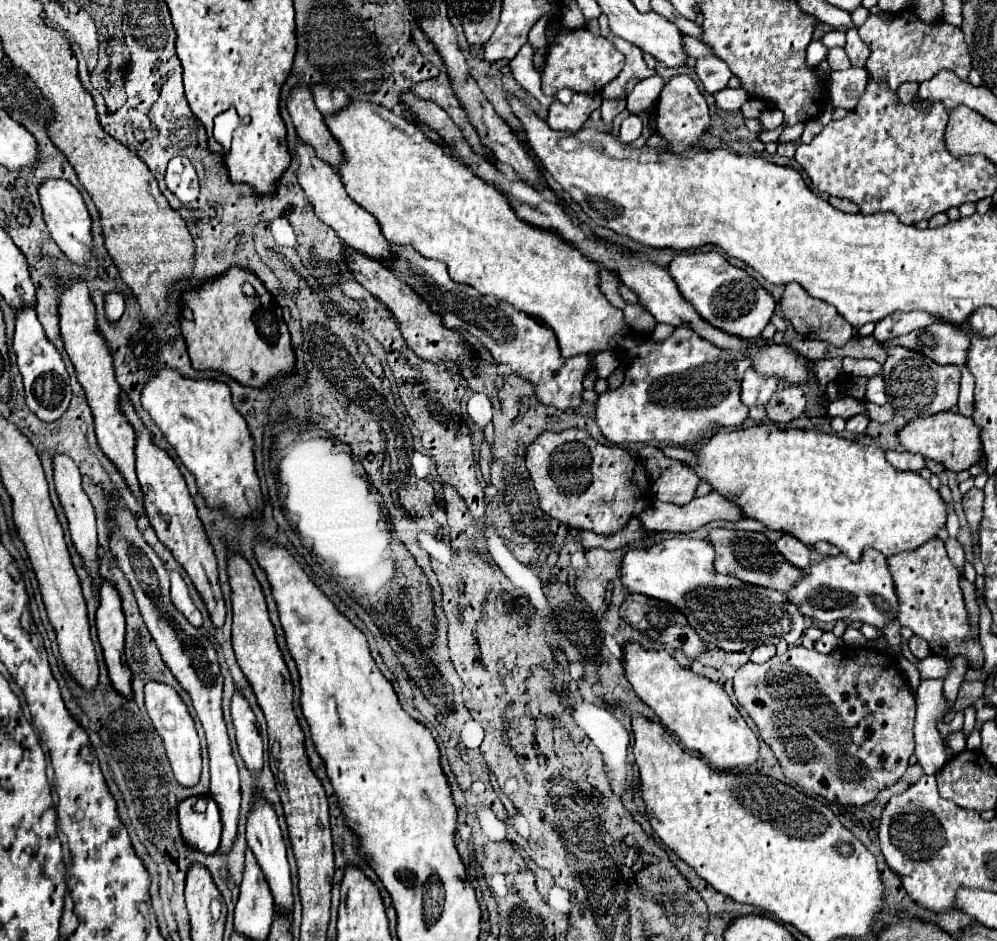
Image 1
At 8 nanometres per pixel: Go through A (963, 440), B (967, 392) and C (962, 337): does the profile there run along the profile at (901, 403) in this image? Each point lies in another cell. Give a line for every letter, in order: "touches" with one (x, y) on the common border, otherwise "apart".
A: touches (929, 415)
B: touches (958, 386)
C: touches (925, 355)

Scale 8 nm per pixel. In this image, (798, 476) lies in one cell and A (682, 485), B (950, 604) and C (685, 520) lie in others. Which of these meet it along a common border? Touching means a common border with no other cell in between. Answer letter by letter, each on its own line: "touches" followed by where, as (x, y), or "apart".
A: touches (696, 472)
B: touches (912, 550)
C: touches (732, 501)

